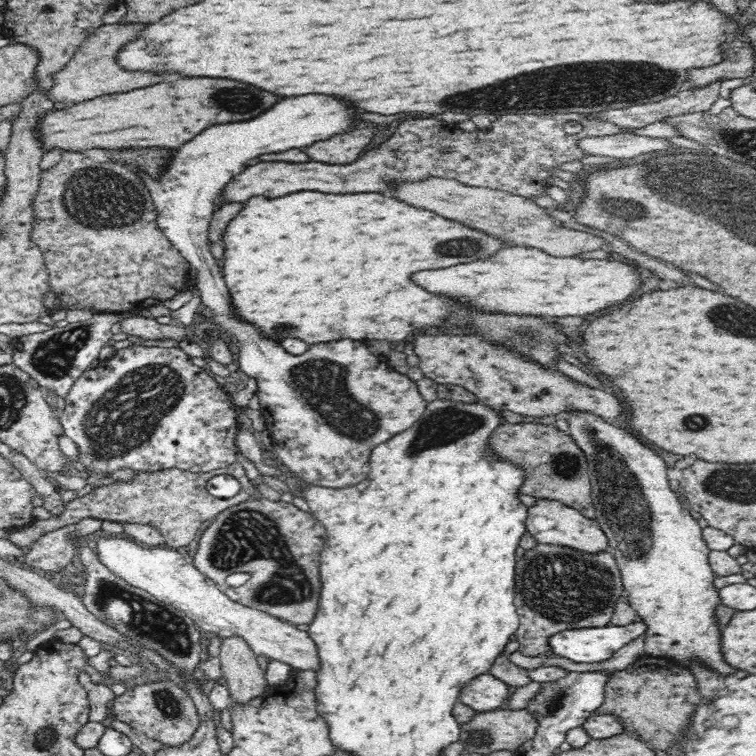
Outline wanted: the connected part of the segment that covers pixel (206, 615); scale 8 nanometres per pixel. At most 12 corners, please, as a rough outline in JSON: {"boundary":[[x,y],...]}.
{"boundary":[[94,540],[98,560],[201,631],[257,656],[321,668],[318,647],[231,600],[180,549]]}

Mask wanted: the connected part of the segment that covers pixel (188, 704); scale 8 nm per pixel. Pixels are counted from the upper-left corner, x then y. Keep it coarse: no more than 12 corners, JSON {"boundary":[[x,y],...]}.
{"boundary":[[137,680],[112,714],[166,747],[200,725],[192,697],[173,681]]}

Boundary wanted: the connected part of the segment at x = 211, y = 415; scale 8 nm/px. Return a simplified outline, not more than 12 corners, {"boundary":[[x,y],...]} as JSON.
{"boundary":[[179,347],[85,370],[83,475],[238,460],[239,408]]}

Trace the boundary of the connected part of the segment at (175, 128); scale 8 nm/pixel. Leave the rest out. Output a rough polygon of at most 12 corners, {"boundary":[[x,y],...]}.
{"boundary":[[180,78],[40,122],[46,152],[182,146],[280,96]]}

